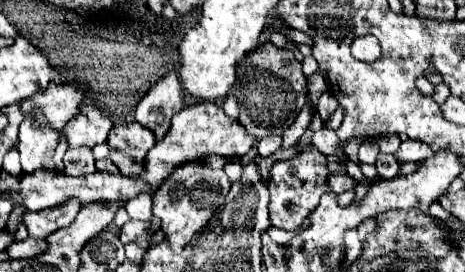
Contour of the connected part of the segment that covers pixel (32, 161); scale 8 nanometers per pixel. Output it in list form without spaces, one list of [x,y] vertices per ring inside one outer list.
[[[32,109],[32,113],[22,121],[20,133],[18,133],[18,151],[20,151],[20,163],[25,173],[34,173],[36,169],[52,169],[54,161],[48,161],[52,157],[52,151],[58,143],[58,131],[54,131],[44,113],[40,109]]]

